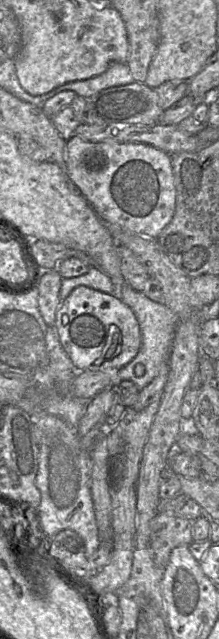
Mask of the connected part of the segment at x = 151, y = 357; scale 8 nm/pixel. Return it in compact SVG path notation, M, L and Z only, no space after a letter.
M127 283L122 286L119 296L116 297L121 299L133 311L142 335L142 343L138 354L126 366L119 369L118 376L121 380L133 382L140 392L157 376L160 366L169 363L170 350L177 326L177 317L165 304L152 301Z

